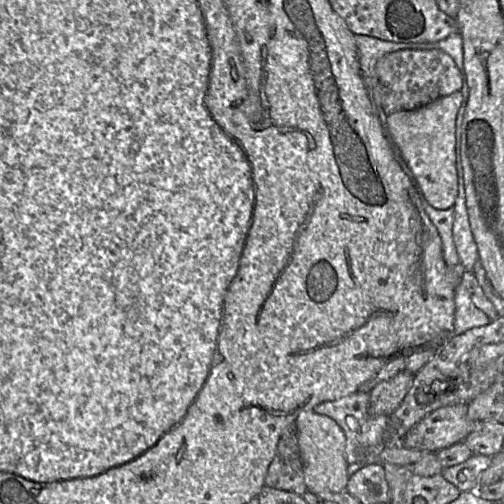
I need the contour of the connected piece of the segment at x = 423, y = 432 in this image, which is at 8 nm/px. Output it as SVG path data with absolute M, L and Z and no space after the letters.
M468 404L438 408L417 422L401 439L408 449L438 452L465 440L473 423L467 416Z

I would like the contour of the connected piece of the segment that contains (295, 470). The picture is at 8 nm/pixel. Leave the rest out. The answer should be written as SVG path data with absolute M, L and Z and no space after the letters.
M294 423L282 432L276 454L265 476L265 485L290 491L300 496L308 491L304 481L303 465Z

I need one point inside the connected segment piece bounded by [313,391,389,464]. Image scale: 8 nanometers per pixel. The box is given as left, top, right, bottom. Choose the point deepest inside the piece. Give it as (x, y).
(366, 435)

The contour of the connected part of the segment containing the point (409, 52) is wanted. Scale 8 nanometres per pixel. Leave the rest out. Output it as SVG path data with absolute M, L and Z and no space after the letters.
M401 49L384 54L375 65L374 101L386 114L414 109L460 91L464 72L440 49Z

